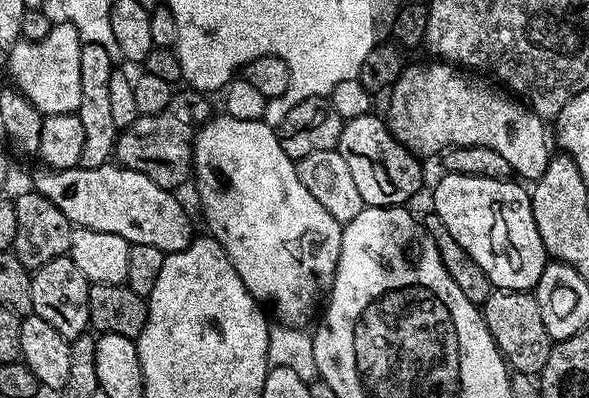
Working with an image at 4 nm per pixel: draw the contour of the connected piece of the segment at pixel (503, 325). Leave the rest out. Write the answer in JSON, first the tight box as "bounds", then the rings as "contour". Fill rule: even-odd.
{"bounds":[482,290,553,377],"contour":[[[493,290],[490,298],[482,305],[484,321],[504,355],[504,362],[513,373],[522,376],[539,377],[546,366],[546,358],[550,358],[553,341],[542,322],[542,310],[538,310],[538,302],[531,291],[506,292]]]}

